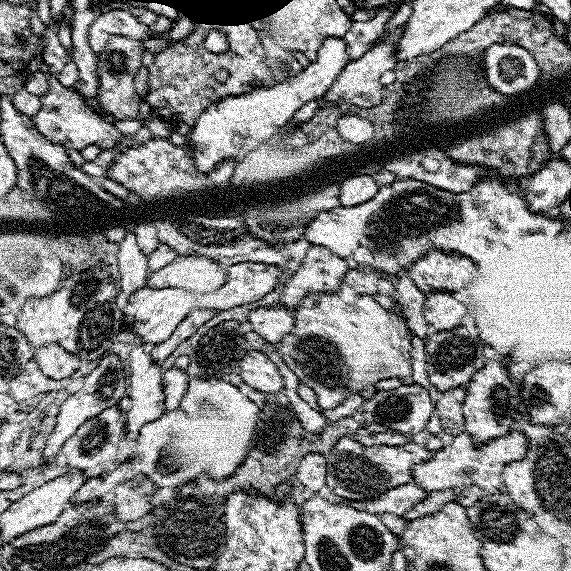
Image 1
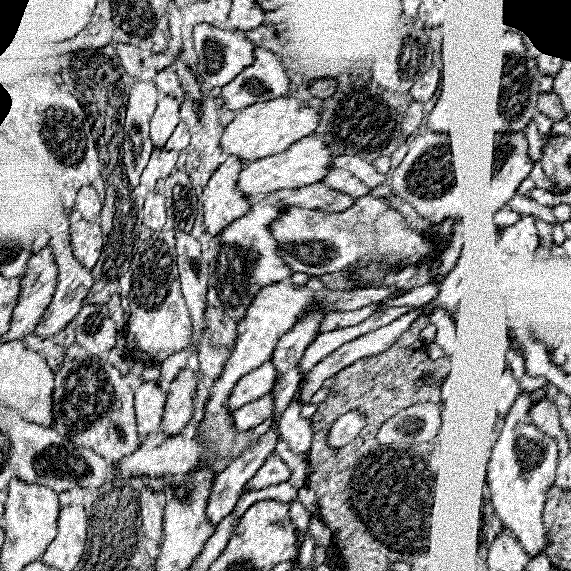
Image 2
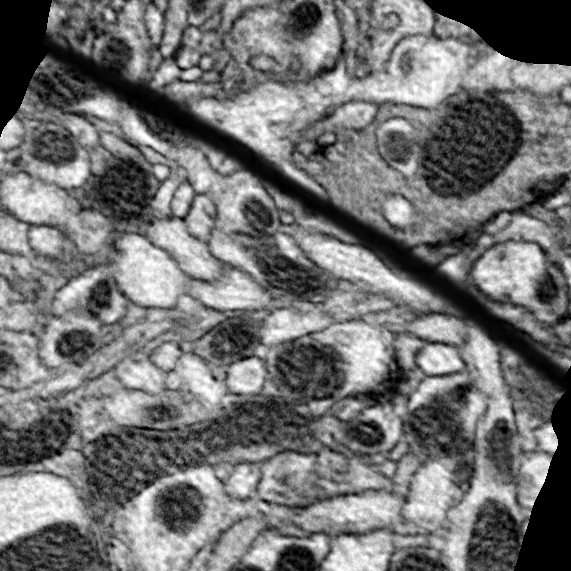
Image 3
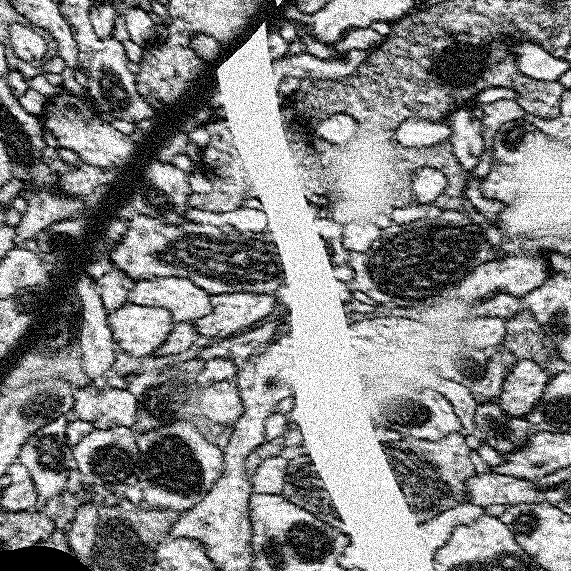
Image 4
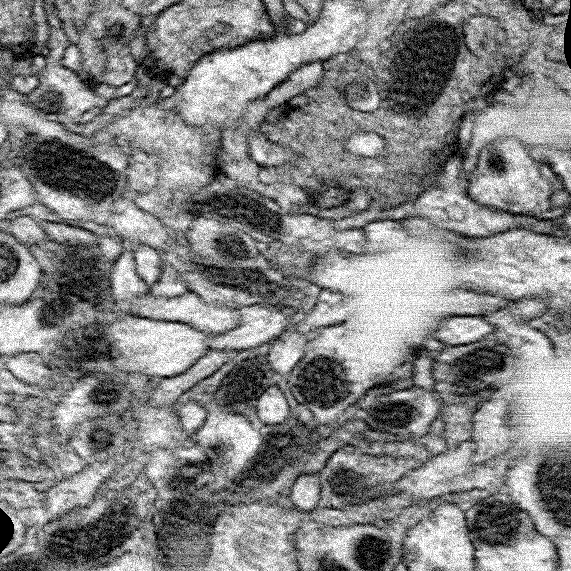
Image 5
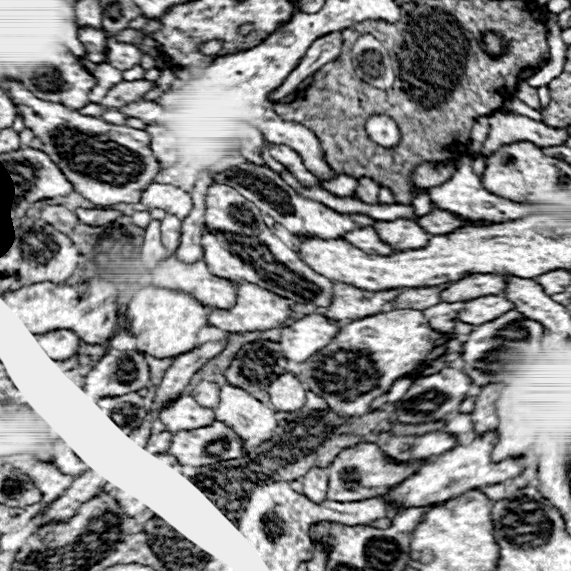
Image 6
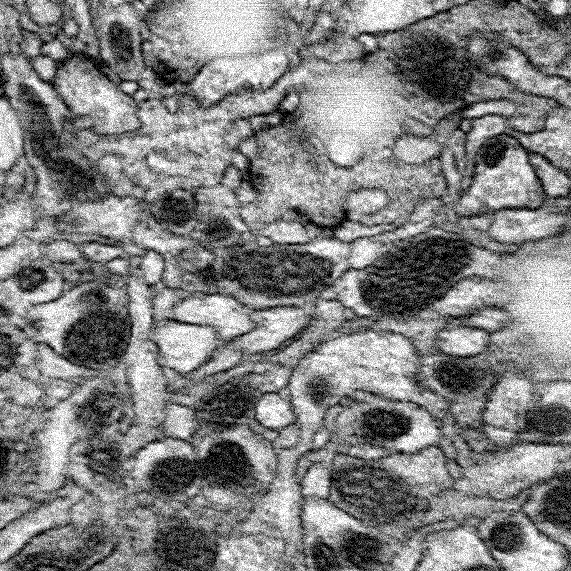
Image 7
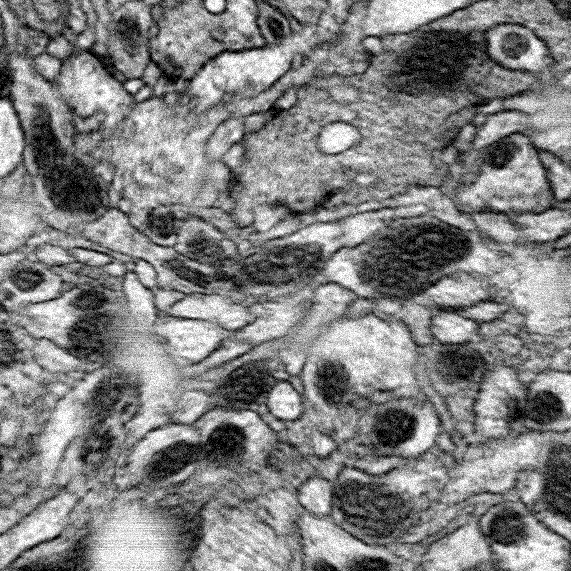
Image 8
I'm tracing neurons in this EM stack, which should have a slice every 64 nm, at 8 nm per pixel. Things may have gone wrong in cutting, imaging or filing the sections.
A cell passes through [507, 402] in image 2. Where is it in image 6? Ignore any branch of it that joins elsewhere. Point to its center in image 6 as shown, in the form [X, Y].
[329, 47]

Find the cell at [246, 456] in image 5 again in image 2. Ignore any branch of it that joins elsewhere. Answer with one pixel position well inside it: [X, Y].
[156, 165]

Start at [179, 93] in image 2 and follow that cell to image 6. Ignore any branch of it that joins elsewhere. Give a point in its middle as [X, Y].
[160, 442]

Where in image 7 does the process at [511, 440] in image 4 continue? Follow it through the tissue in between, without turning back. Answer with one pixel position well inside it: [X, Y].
[480, 445]

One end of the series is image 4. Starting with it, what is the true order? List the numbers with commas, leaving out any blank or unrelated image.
4, 7, 8, 1, 5, 6, 3, 2

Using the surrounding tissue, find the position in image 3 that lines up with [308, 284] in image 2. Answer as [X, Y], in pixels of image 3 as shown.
[289, 224]

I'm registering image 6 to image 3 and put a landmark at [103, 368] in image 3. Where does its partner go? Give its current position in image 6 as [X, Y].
[160, 422]

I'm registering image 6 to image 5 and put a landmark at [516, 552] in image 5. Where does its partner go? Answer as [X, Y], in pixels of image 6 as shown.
[544, 551]

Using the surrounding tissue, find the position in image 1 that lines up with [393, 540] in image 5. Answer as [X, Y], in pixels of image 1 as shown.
[392, 532]

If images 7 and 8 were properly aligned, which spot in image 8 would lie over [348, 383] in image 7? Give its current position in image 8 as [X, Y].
[357, 378]

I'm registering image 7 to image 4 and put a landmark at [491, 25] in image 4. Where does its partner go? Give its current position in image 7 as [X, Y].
[483, 40]

